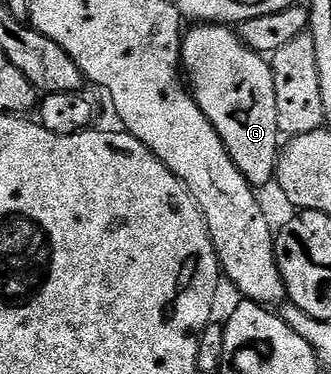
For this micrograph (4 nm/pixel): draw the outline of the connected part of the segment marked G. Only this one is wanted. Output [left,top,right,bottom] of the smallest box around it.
[180,25,282,189]

